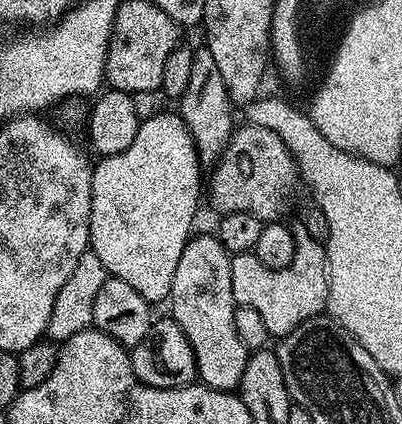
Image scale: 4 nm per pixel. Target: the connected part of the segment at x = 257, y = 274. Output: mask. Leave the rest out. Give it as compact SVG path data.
M301 222L290 225L295 239L293 262L281 270L269 270L259 259L249 252L241 252L231 257L233 270L233 298L238 306L249 306L249 310L257 310L257 314L265 321L268 337L282 338L297 330L306 320L312 320L327 308L327 250L324 244L317 242L317 238L309 235L309 230Z

